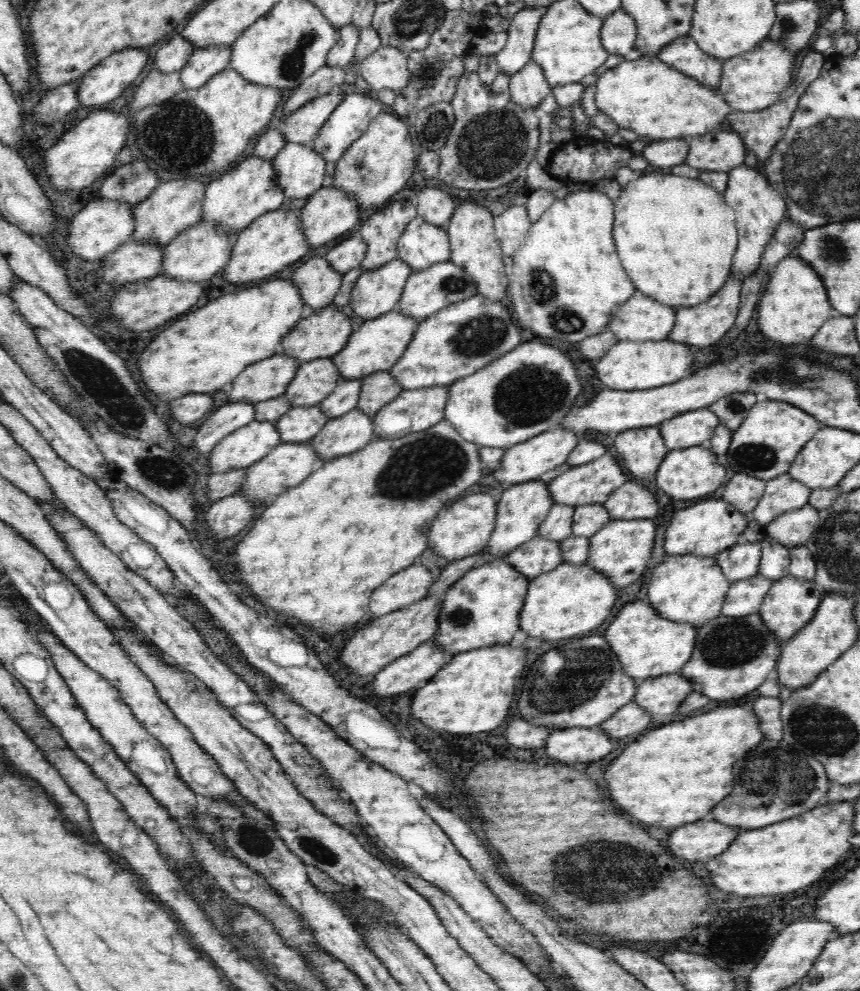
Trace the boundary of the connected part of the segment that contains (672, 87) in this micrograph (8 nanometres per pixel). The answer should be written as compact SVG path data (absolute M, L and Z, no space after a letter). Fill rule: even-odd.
M656 56L626 60L603 72L595 82L595 105L607 114L620 129L656 140L706 134L723 124L731 108L718 90L698 84Z

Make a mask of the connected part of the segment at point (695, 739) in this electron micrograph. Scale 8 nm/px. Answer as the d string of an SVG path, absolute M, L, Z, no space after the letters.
M740 706L718 708L702 716L692 716L682 722L670 722L662 728L656 728L640 740L632 742L606 770L604 780L612 804L632 816L632 822L658 828L676 828L686 822L696 822L706 816L718 802L722 802L734 784L732 766L736 760L744 758L754 746L758 746L762 734L758 730L758 720L752 710L742 710Z

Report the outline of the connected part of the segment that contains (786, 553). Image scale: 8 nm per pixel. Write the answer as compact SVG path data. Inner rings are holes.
M765 537L761 542L761 551L759 574L773 582L791 574L789 569L791 552L788 547L774 541L770 537Z

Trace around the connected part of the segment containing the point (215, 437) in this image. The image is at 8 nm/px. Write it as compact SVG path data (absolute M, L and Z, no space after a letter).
M230 401L212 411L200 423L198 436L194 438L196 452L210 454L213 448L225 437L255 419L255 406L242 401Z

